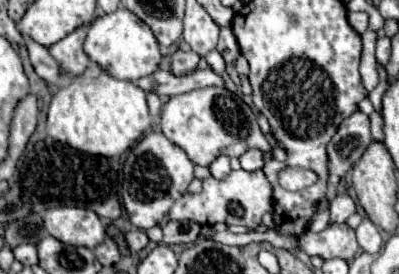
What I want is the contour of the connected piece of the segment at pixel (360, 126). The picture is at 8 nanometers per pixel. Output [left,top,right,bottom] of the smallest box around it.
[327,110,371,200]

